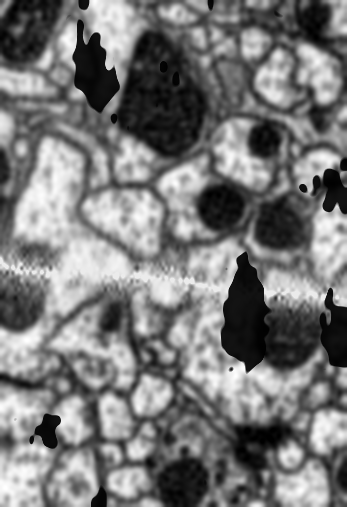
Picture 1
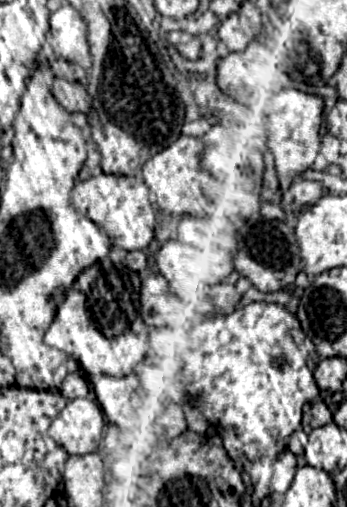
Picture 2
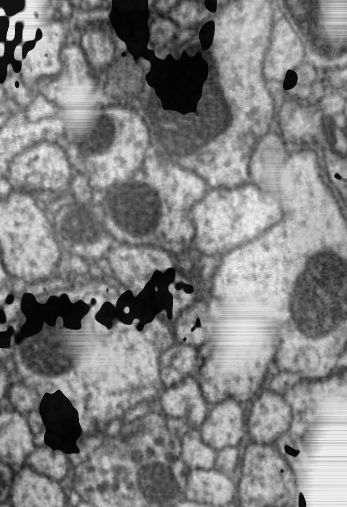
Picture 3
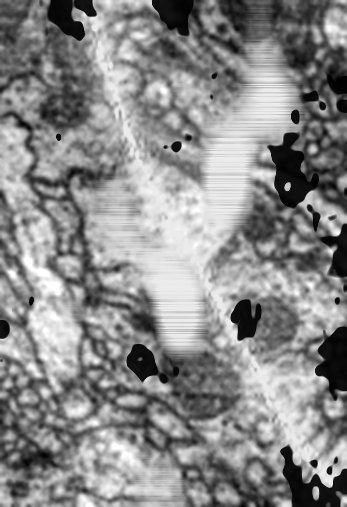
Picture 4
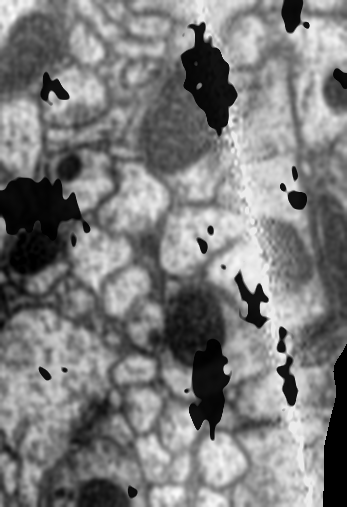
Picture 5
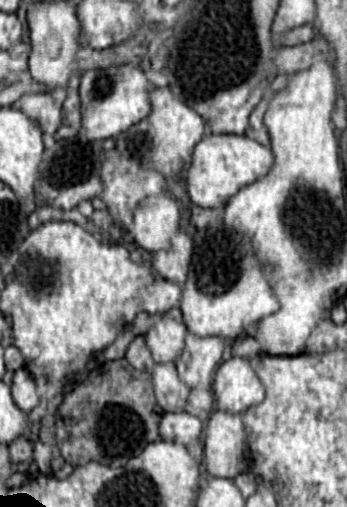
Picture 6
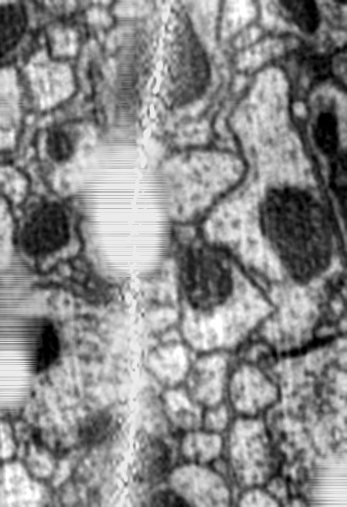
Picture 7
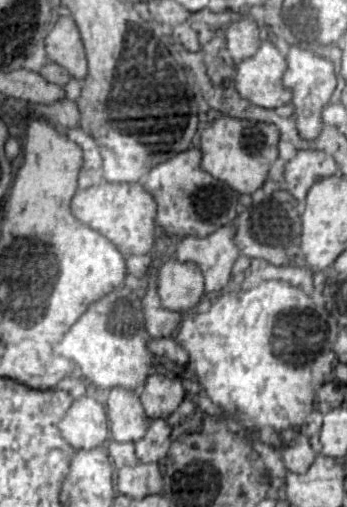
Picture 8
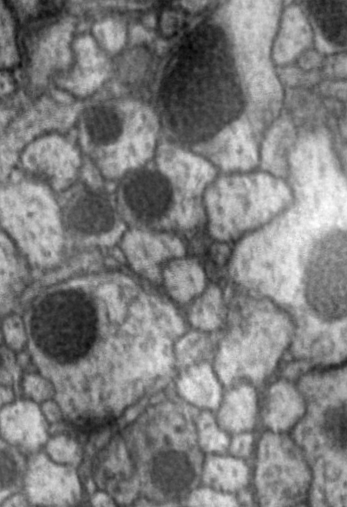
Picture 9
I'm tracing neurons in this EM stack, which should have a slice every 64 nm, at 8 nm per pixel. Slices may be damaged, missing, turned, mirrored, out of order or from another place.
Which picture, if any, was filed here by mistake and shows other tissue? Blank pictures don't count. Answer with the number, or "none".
4

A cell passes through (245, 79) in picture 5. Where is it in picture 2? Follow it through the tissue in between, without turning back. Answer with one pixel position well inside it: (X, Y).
(61, 69)

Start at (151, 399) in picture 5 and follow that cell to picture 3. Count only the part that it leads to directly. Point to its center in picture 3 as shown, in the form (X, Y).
(185, 401)

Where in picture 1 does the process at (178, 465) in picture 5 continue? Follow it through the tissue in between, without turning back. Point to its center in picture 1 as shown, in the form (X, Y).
(112, 454)

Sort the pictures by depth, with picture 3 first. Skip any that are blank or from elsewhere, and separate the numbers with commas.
3, 9, 1, 8, 7, 6, 2, 5

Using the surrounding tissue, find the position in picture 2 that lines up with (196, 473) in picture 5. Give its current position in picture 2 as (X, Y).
(102, 443)

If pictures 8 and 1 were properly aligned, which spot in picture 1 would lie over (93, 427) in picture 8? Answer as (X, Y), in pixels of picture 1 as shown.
(83, 425)

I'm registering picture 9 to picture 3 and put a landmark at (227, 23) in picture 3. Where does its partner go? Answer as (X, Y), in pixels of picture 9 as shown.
(237, 10)

